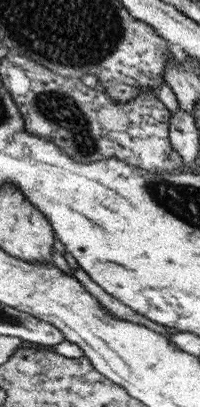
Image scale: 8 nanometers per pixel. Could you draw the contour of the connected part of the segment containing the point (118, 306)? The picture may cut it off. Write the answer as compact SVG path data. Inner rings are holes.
M79 266L78 269L74 269L73 276L84 285L86 291L90 292L90 294L98 299L98 302L102 303L102 307L106 307L106 311L110 311L110 315L134 324L141 324L162 335L166 335L168 338L172 335L165 326L152 322L152 320L146 318L146 316L142 316L142 314L138 314L138 312L128 305L122 304L120 300L114 298L111 294L104 292L104 289L90 278L90 276L83 271L82 267Z

